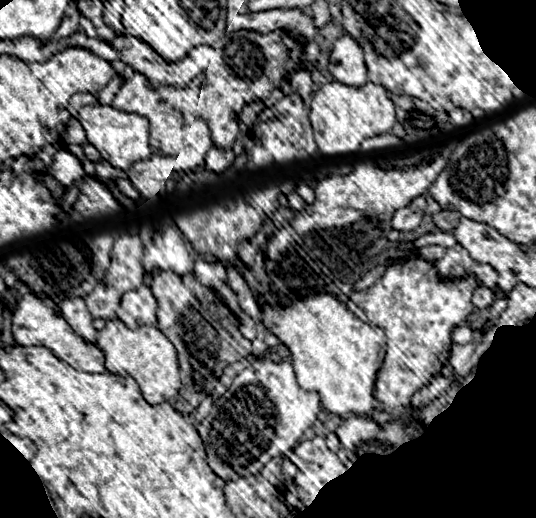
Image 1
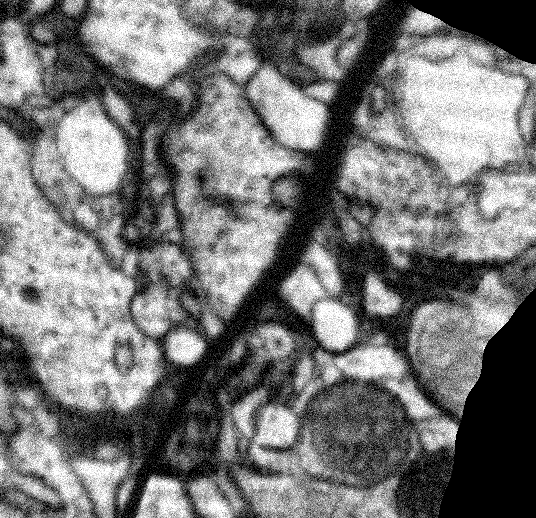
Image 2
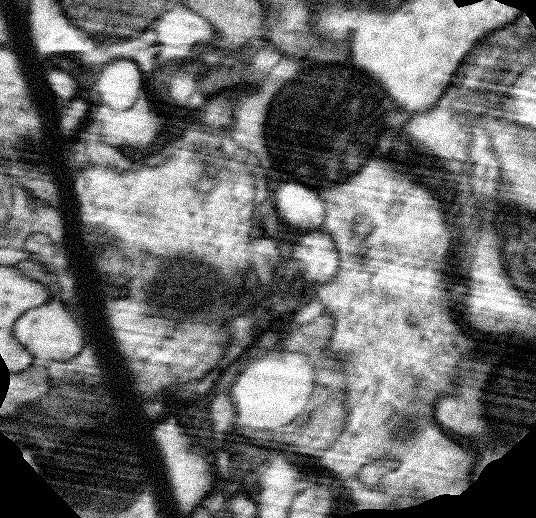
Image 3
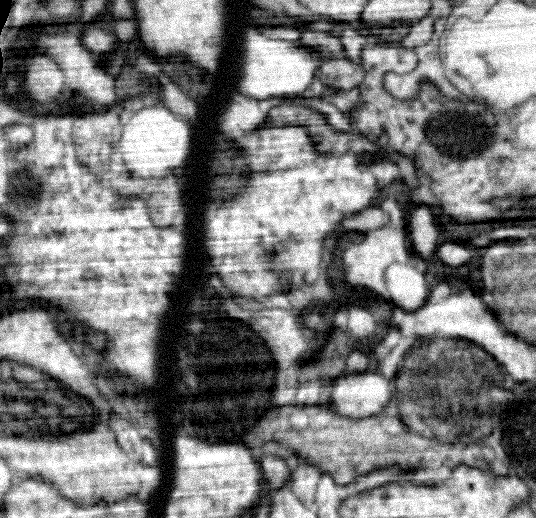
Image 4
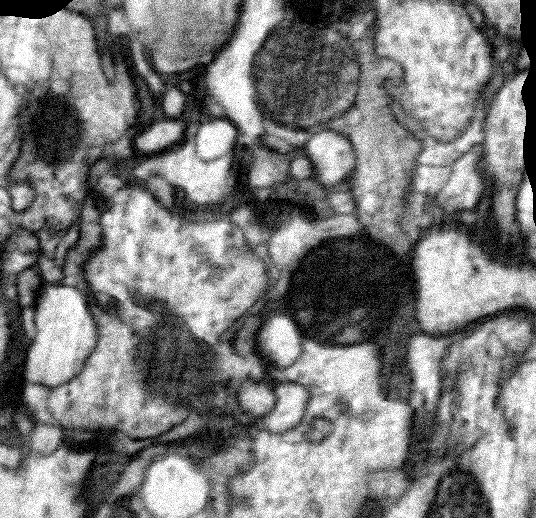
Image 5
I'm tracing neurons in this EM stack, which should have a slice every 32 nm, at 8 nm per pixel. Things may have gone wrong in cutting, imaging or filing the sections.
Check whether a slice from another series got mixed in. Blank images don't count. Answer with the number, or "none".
1

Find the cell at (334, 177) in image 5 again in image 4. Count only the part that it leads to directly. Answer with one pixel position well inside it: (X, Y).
(361, 394)

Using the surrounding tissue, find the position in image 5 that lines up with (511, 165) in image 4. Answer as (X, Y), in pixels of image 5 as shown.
(73, 76)

